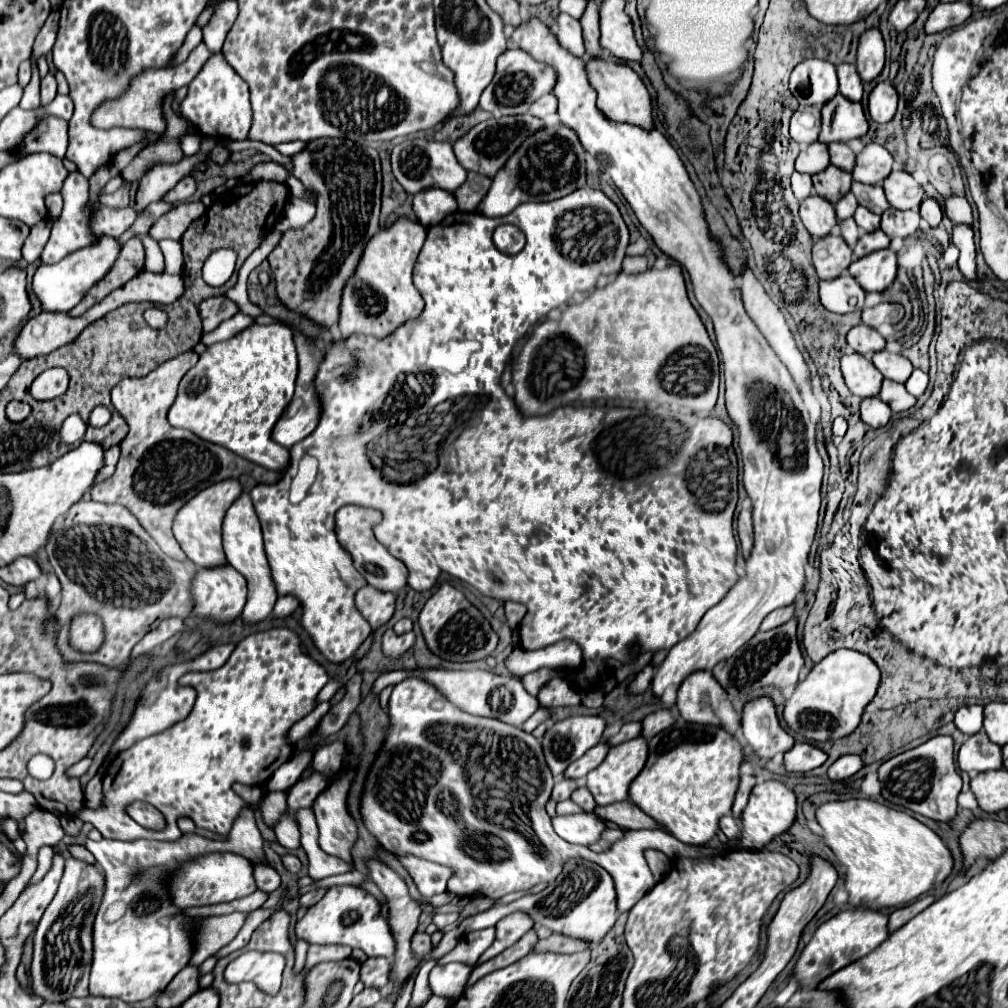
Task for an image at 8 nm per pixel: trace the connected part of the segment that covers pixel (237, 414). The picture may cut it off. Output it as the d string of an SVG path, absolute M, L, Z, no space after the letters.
M252 324L230 340L208 346L200 354L196 366L180 382L168 422L268 470L282 472L290 462L290 452L276 444L270 434L292 400L296 374L298 356L292 330L284 324Z

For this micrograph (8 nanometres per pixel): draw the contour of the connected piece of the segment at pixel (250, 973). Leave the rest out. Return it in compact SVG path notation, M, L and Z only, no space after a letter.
M246 952L224 970L228 982L254 982L256 988L266 994L276 994L280 990L280 976L282 956L266 952Z

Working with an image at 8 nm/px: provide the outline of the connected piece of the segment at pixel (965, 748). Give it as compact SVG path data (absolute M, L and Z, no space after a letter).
M984 732L968 736L966 742L960 746L960 752L958 752L958 768L964 772L972 772L972 774L998 770L998 768L1002 768L1002 748L998 744L990 742Z

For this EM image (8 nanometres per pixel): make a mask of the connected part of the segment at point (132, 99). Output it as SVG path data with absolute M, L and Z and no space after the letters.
M200 44L196 50L192 50L188 60L180 66L164 68L164 70L144 70L144 74L132 78L132 82L128 84L128 90L124 90L124 94L120 98L102 102L94 110L92 126L100 128L100 130L138 128L138 130L150 130L150 132L162 134L166 130L166 122L164 122L164 116L162 116L162 100L168 96L168 92L190 84L196 78L196 74L202 70L202 66L206 64L206 60L210 56L212 56L212 52L204 44Z

